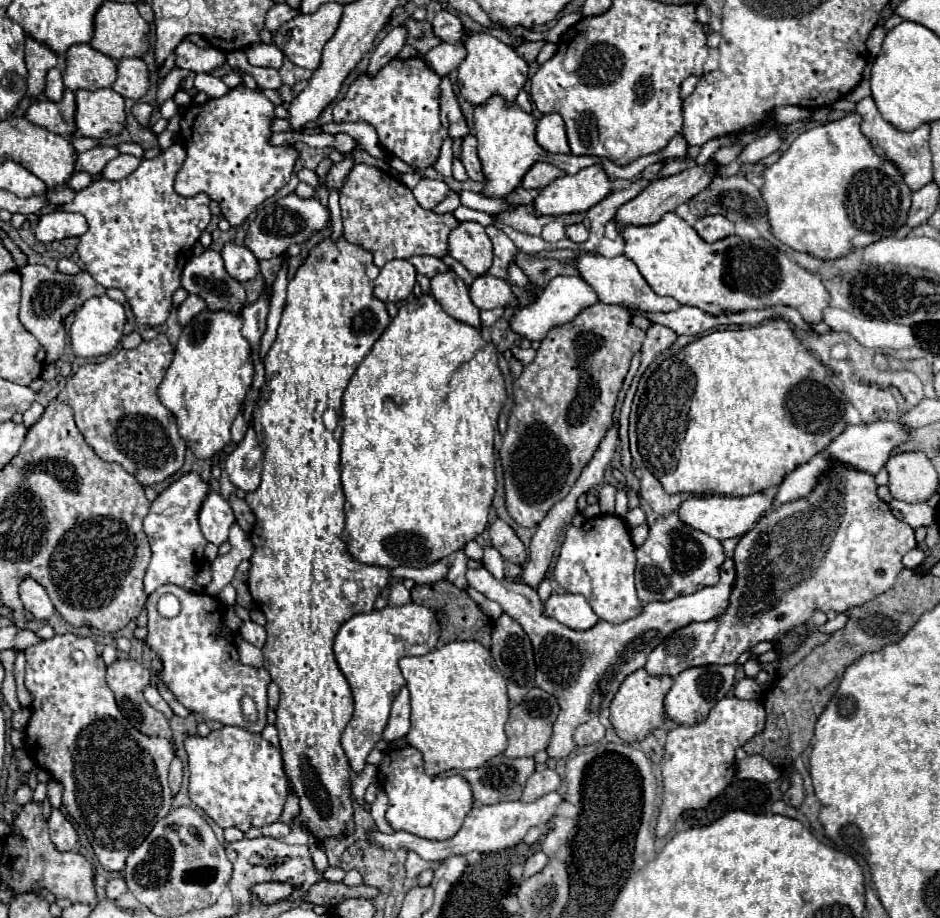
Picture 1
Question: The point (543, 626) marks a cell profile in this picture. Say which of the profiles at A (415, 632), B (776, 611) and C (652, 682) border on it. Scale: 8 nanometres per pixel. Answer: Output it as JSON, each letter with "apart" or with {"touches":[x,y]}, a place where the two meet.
{"A":"apart","B":{"touches":[700,621]},"C":{"touches":[621,683]}}

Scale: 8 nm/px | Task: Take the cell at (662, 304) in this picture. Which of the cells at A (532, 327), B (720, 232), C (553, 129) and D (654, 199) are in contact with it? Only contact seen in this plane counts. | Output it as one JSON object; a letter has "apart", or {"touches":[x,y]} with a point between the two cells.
{"A":{"touches":[590,287]},"B":"apart","C":"apart","D":"apart"}

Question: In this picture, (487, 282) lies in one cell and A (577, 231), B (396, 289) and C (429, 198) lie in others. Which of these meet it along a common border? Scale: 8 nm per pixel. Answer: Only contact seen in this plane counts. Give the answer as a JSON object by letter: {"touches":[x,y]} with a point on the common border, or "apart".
{"A":"apart","B":"apart","C":"apart"}

